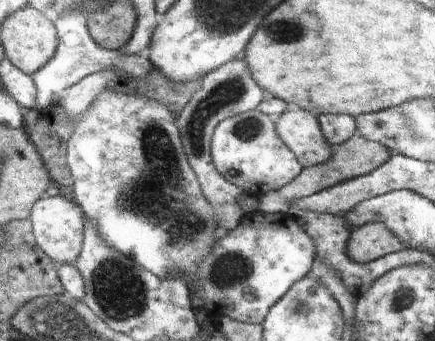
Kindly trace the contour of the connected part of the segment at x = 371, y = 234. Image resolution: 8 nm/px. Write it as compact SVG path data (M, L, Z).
M375 223L353 229L342 247L355 264L367 264L404 248L413 249Z

